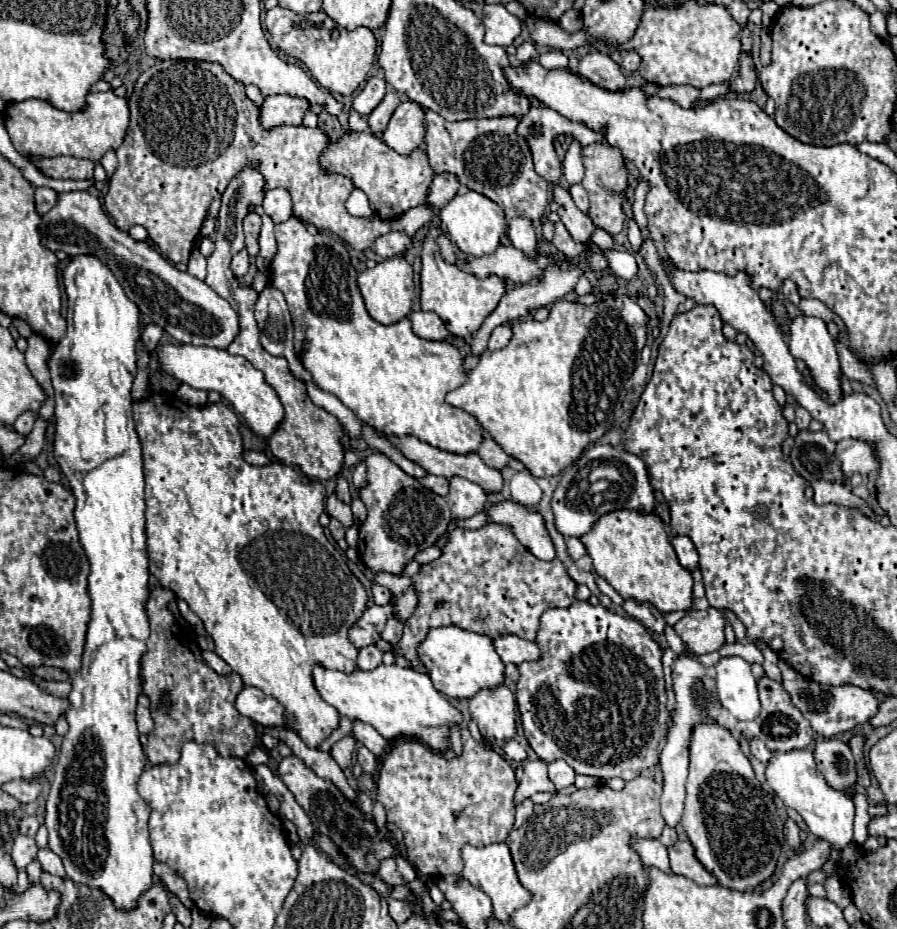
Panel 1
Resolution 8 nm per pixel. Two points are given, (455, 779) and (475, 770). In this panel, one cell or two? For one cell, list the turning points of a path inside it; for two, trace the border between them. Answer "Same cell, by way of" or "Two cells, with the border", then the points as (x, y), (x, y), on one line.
Same cell, by way of (466, 783)

